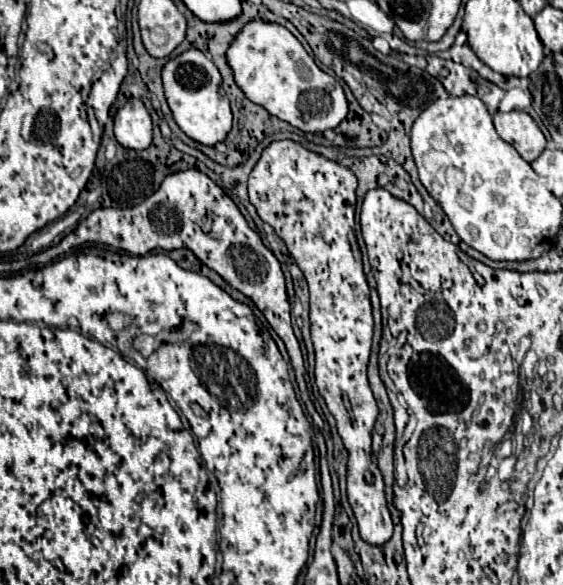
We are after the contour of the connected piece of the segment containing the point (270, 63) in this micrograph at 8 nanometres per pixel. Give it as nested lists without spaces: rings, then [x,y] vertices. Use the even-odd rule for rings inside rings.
[[[263,20],[249,22],[233,40],[227,62],[235,74],[237,86],[251,102],[263,106],[269,114],[289,122],[305,134],[333,130],[349,114],[345,92],[335,76],[323,72],[305,52],[301,42],[281,24]]]

